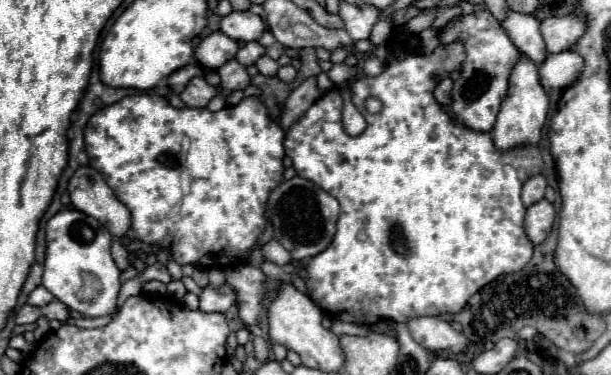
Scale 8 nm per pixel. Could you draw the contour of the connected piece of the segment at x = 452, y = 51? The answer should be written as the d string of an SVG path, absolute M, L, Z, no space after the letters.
M417 39L417 45L395 45L395 47L389 47L391 51L399 51L403 53L401 59L393 59L391 63L385 65L385 69L375 75L375 77L369 77L369 75L361 75L361 77L355 77L355 81L349 85L349 93L351 93L351 101L355 103L355 107L359 111L367 111L365 109L365 101L369 97L373 99L379 99L383 109L379 113L365 113L365 121L367 121L367 129L365 133L357 135L357 137L351 137L345 133L343 129L343 123L341 123L341 107L343 107L343 101L341 101L341 91L339 87L333 87L329 89L325 95L321 95L285 133L285 153L287 157L291 157L291 161L295 163L295 169L297 169L297 175L313 181L315 185L319 185L321 189L325 189L327 193L331 193L339 205L341 205L341 215L339 215L339 221L337 221L337 233L331 241L331 245L315 255L309 263L307 263L307 271L309 271L309 277L307 277L307 287L309 287L309 297L313 299L313 303L317 303L327 315L331 317L339 317L341 321L353 321L357 325L373 325L381 319L395 319L395 321L407 321L411 317L417 317L417 315L443 315L443 313L459 313L467 299L471 295L475 295L481 287L489 285L491 281L495 281L499 275L507 275L507 273L515 273L519 271L521 267L525 267L533 255L533 243L525 237L525 231L523 231L523 217L525 217L525 207L521 203L521 187L523 183L531 177L531 175L539 175L543 173L543 159L541 159L541 153L535 145L519 145L519 147L513 147L509 151L499 151L495 145L493 145L493 139L489 133L479 133L479 131L471 131L469 127L463 127L459 123L455 123L449 113L443 111L443 107L437 103L437 99L433 97L433 91L437 87L437 83L445 77L449 77L449 73L453 71L459 71L461 65L463 65L463 59L465 59L465 47L463 47L463 41L455 41L455 43L447 43L447 45L439 45L435 47L431 53L425 53L423 49L423 43Z

